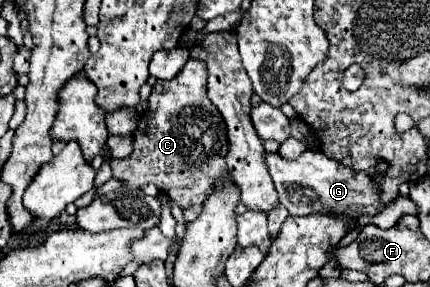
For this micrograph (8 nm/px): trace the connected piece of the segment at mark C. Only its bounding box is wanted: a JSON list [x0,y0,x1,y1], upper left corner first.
[112,58,228,208]

